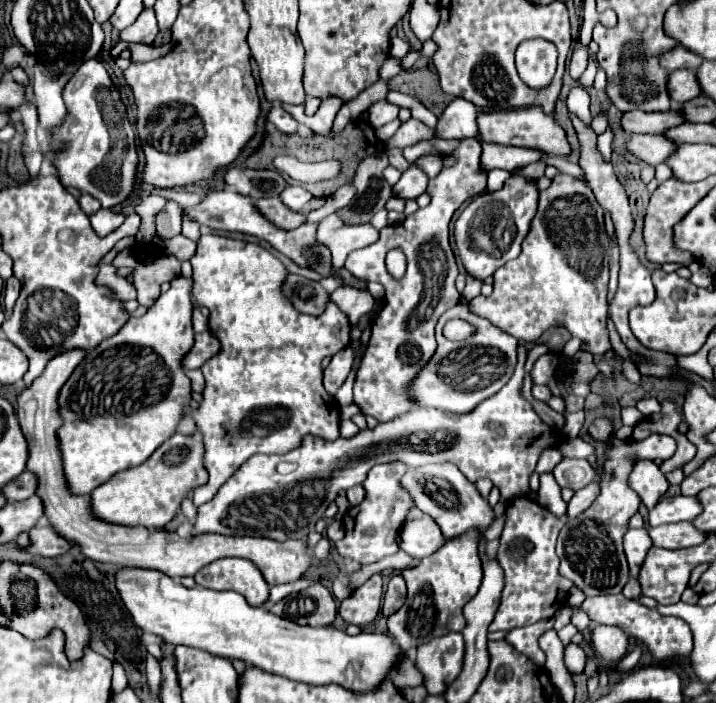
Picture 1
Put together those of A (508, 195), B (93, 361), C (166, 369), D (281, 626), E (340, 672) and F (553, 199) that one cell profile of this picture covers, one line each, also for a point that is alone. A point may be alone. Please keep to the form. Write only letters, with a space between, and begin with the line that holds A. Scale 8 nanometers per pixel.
A
B C
D E
F

